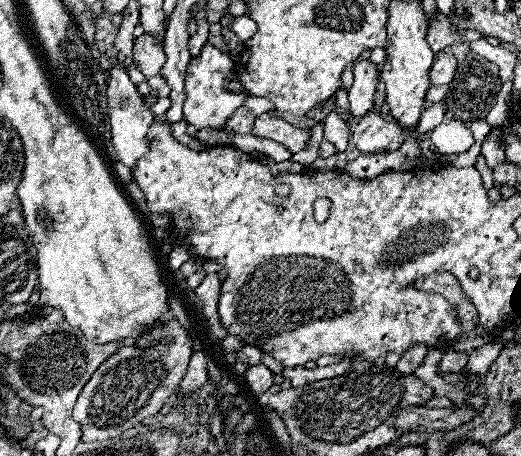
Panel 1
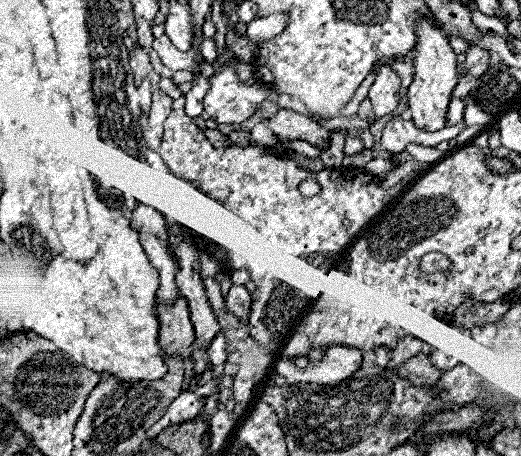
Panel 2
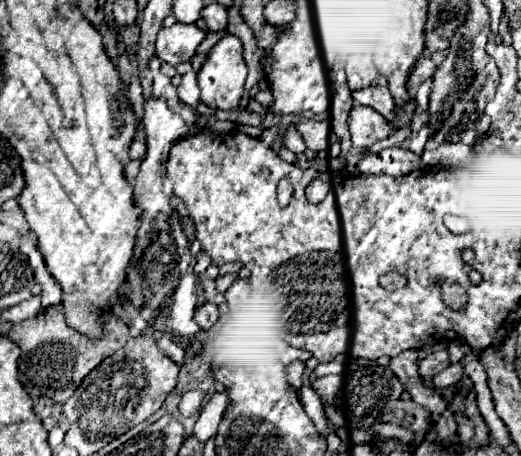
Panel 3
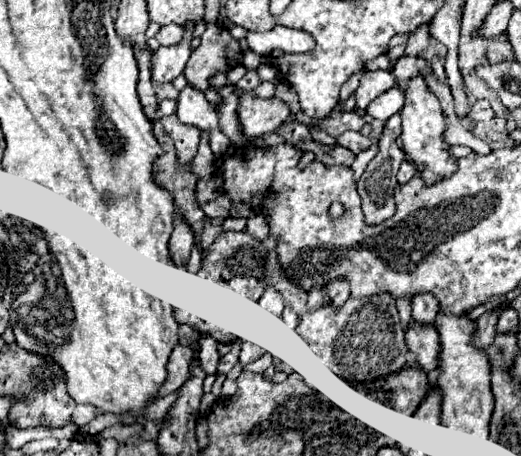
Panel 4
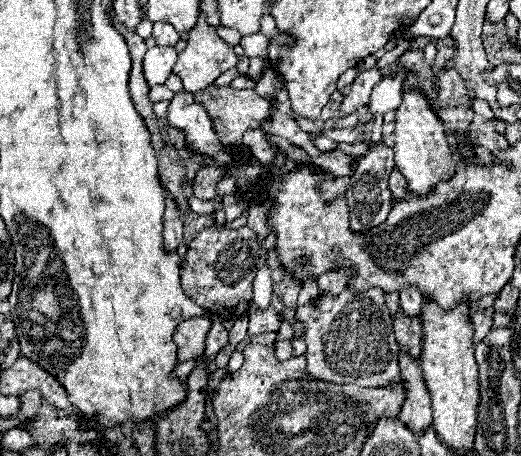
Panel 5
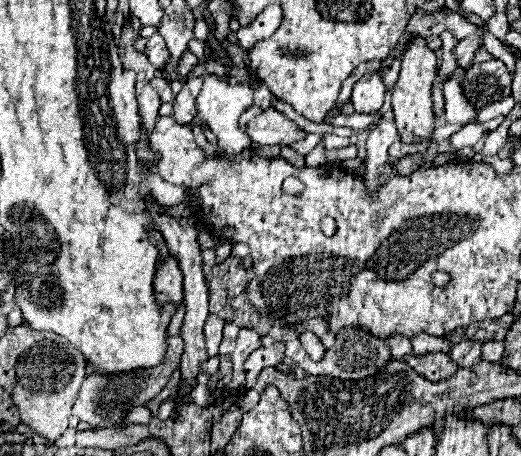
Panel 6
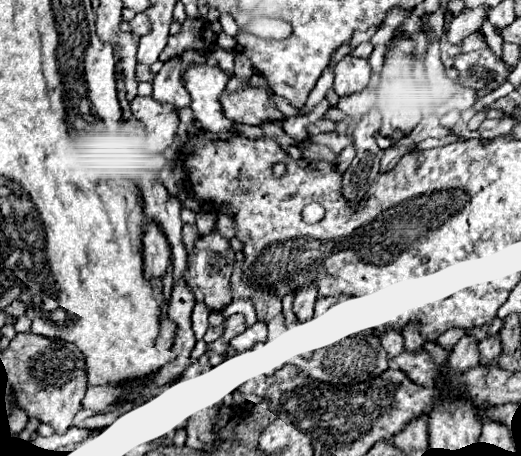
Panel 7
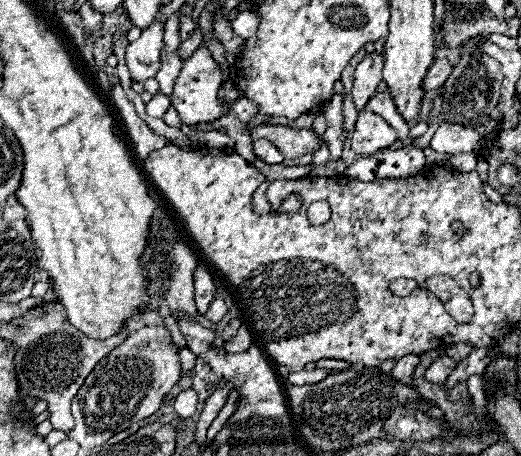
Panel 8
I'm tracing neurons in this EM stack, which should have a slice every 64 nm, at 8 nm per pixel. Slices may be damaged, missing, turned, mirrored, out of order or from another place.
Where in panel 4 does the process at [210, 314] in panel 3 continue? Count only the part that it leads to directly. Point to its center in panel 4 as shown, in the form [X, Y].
[209, 357]

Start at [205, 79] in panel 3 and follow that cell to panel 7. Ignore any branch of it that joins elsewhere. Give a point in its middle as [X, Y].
[204, 84]

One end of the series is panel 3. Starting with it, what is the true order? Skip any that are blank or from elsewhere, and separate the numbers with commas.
3, 8, 1, 2, 6, 7, 4, 5

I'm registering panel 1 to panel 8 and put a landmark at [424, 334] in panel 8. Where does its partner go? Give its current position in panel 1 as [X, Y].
[427, 331]

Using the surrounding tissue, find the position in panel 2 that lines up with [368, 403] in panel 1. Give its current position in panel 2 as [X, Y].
[357, 408]

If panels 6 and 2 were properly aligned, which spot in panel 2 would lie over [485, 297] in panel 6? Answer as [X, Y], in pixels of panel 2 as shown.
[475, 281]

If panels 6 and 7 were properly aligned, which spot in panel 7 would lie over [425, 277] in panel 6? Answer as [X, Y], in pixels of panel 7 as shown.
[407, 258]

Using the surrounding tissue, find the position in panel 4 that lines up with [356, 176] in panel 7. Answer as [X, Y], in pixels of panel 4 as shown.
[376, 175]

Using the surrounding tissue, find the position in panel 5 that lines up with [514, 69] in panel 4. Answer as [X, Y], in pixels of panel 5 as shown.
[508, 64]

